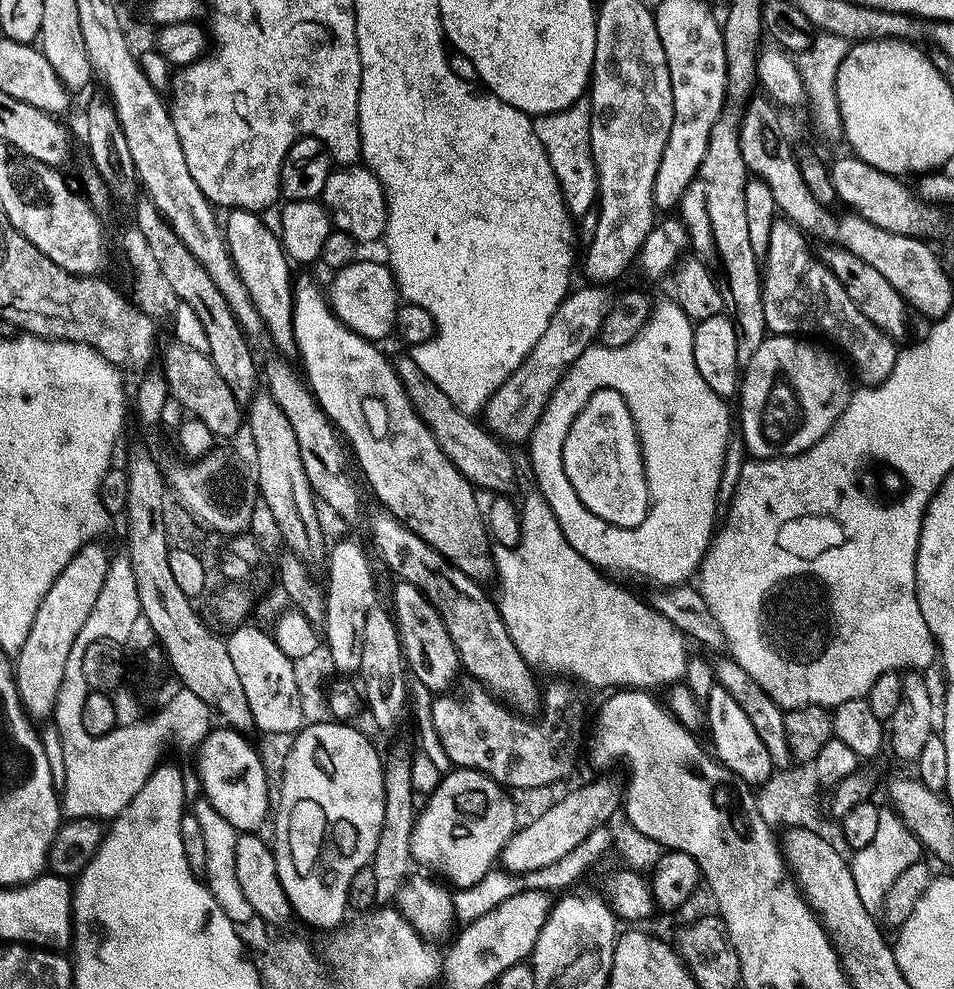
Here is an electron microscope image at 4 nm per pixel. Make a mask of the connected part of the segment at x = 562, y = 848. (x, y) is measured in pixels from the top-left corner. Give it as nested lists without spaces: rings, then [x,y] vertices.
[[[600,780],[597,784],[588,784],[577,792],[572,792],[561,804],[556,804],[552,812],[544,812],[533,824],[519,829],[505,843],[503,871],[514,875],[528,875],[561,862],[568,854],[581,846],[586,838],[593,834],[600,825],[607,825],[615,812],[618,812],[616,788],[608,780]]]

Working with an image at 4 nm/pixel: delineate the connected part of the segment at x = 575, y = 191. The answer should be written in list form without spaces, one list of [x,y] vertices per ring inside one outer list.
[[[581,102],[565,112],[539,117],[535,121],[536,133],[558,174],[564,200],[573,217],[581,218],[597,207],[600,198],[600,179],[592,153],[592,105]]]

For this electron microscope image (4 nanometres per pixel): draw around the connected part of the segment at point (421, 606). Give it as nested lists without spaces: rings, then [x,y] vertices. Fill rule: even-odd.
[[[397,583],[392,592],[391,611],[394,613],[396,630],[400,635],[400,648],[404,651],[406,668],[409,673],[416,675],[416,680],[424,688],[429,688],[432,694],[443,694],[457,683],[461,675],[462,665],[460,655],[454,646],[454,638],[450,638],[450,630],[446,630],[446,622],[434,610],[422,590],[418,586]]]

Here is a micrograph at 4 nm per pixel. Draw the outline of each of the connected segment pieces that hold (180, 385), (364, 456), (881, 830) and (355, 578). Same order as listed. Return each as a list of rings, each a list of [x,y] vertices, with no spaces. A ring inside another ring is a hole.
[[[172,342],[164,352],[162,375],[171,386],[172,396],[180,403],[181,409],[189,417],[196,417],[204,422],[216,438],[234,438],[245,427],[245,409],[238,402],[238,398],[234,398],[234,390],[230,390],[226,378],[222,378],[218,366],[214,366],[207,351]]]
[[[297,283],[295,285],[295,308],[293,310],[293,316],[294,316],[294,330],[296,331],[296,351],[298,353],[298,359],[300,358],[301,362],[304,363],[304,370],[302,368],[303,375],[306,377],[306,383],[309,388],[312,389],[312,392],[316,396],[316,400],[320,404],[320,408],[322,411],[326,413],[328,416],[328,419],[332,421],[333,424],[336,425],[337,429],[343,434],[343,437],[347,440],[347,443],[350,445],[351,453],[354,455],[355,461],[356,458],[360,462],[361,468],[364,470],[364,476],[363,479],[366,481],[368,479],[368,484],[370,487],[372,487],[372,492],[374,495],[377,496],[378,499],[381,500],[383,507],[387,509],[387,511],[391,512],[393,516],[398,517],[404,525],[406,525],[407,528],[409,528],[410,531],[412,531],[414,534],[418,534],[422,539],[424,539],[425,542],[429,544],[430,547],[432,547],[434,550],[438,550],[438,554],[442,554],[444,556],[444,559],[448,561],[448,563],[453,564],[454,567],[456,567],[458,570],[462,570],[466,573],[467,576],[472,577],[473,580],[480,582],[483,581],[483,576],[490,576],[493,573],[494,570],[494,560],[493,557],[490,555],[490,548],[488,552],[488,544],[490,545],[490,533],[486,527],[486,516],[485,513],[482,511],[482,504],[480,508],[480,500],[476,495],[478,495],[477,489],[473,486],[471,482],[469,482],[465,476],[462,475],[459,470],[454,466],[454,462],[450,462],[450,458],[446,458],[446,454],[442,450],[442,446],[438,446],[438,442],[434,438],[434,434],[428,427],[426,426],[426,422],[422,422],[422,418],[419,416],[419,414],[416,413],[416,408],[412,404],[412,399],[408,396],[407,392],[404,391],[404,384],[400,380],[400,375],[396,372],[396,364],[393,363],[393,361],[388,361],[386,357],[383,356],[382,353],[379,352],[377,345],[375,343],[372,343],[371,340],[367,340],[364,337],[360,337],[359,334],[355,333],[354,330],[347,328],[343,324],[342,321],[339,320],[339,318],[335,315],[335,313],[332,311],[332,306],[329,303],[329,297],[326,295],[325,289],[320,289],[318,285],[316,284],[301,284]]]
[[[892,810],[881,811],[874,842],[870,842],[866,850],[855,853],[850,860],[854,882],[858,886],[858,898],[862,898],[862,906],[866,906],[872,916],[880,918],[885,915],[890,890],[906,870],[922,860],[920,852],[922,853],[920,840],[912,835],[901,817]]]
[[[340,542],[328,554],[326,579],[327,614],[322,625],[324,642],[332,652],[335,671],[357,675],[362,666],[364,628],[368,614],[376,605],[374,570],[365,550],[356,542]]]

